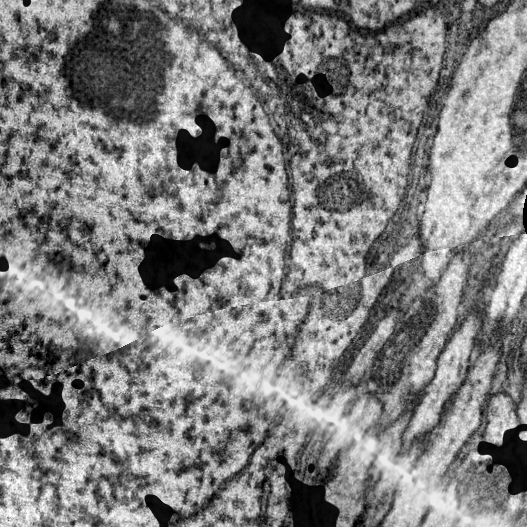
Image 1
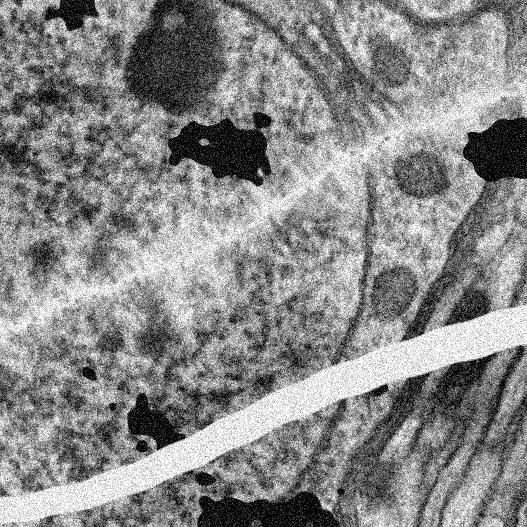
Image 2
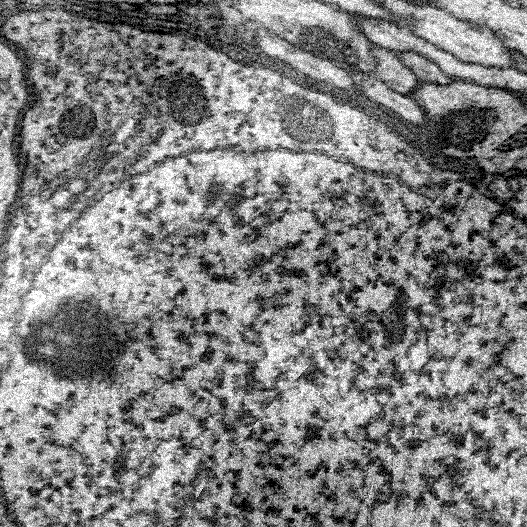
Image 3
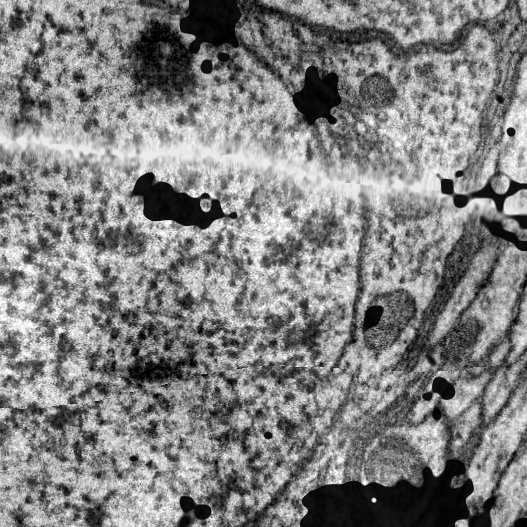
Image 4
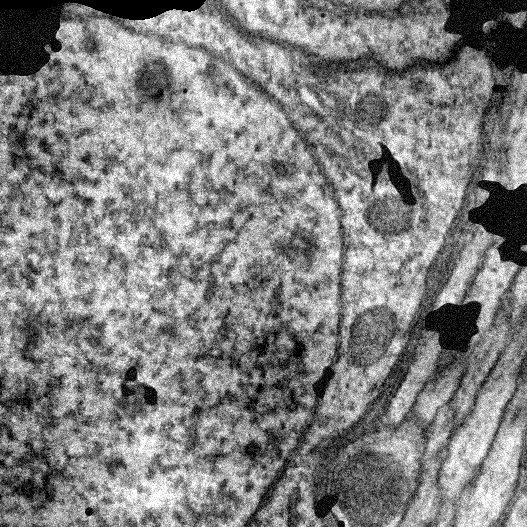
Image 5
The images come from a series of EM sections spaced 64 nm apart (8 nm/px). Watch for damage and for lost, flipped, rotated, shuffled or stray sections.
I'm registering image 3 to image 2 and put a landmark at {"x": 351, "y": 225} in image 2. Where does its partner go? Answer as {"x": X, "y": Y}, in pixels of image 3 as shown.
{"x": 244, "y": 164}

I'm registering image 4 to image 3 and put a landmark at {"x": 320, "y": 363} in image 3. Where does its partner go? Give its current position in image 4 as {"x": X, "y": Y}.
{"x": 122, "y": 290}

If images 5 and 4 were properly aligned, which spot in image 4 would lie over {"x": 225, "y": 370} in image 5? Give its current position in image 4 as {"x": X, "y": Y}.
{"x": 238, "y": 346}

